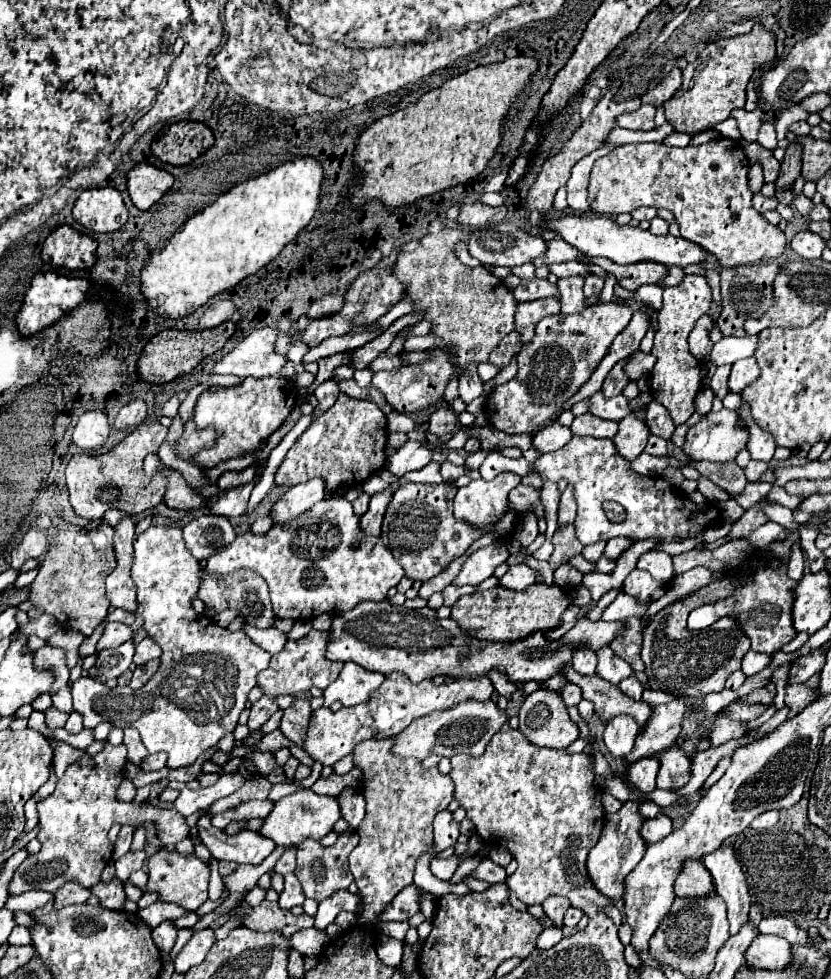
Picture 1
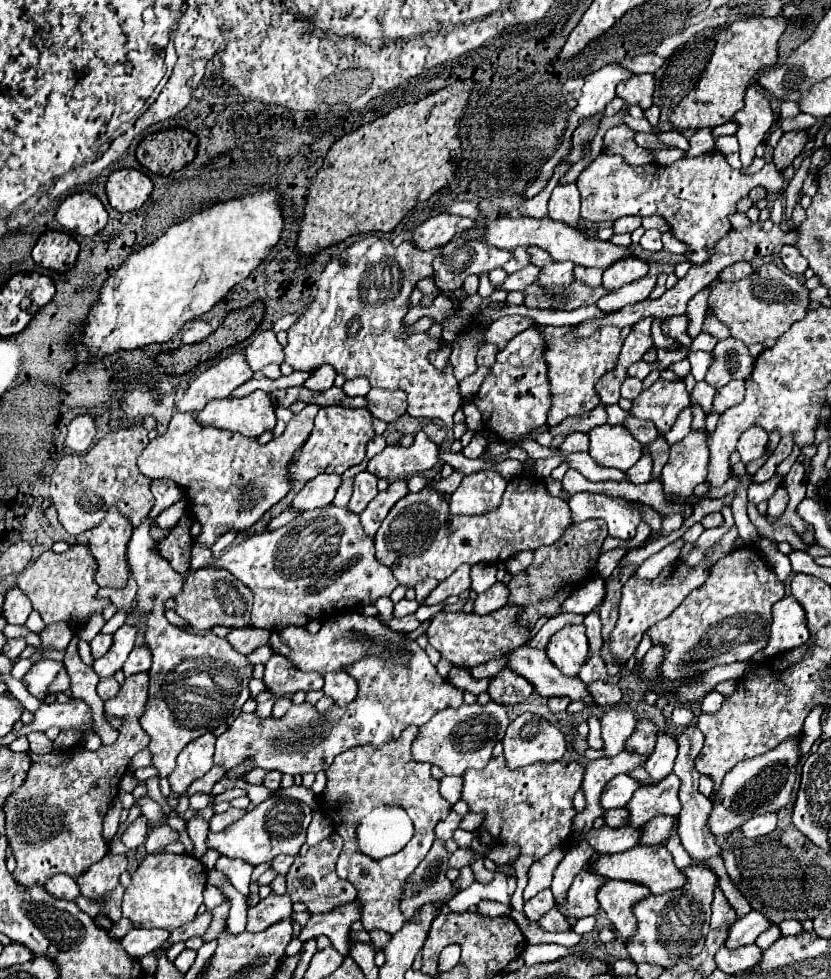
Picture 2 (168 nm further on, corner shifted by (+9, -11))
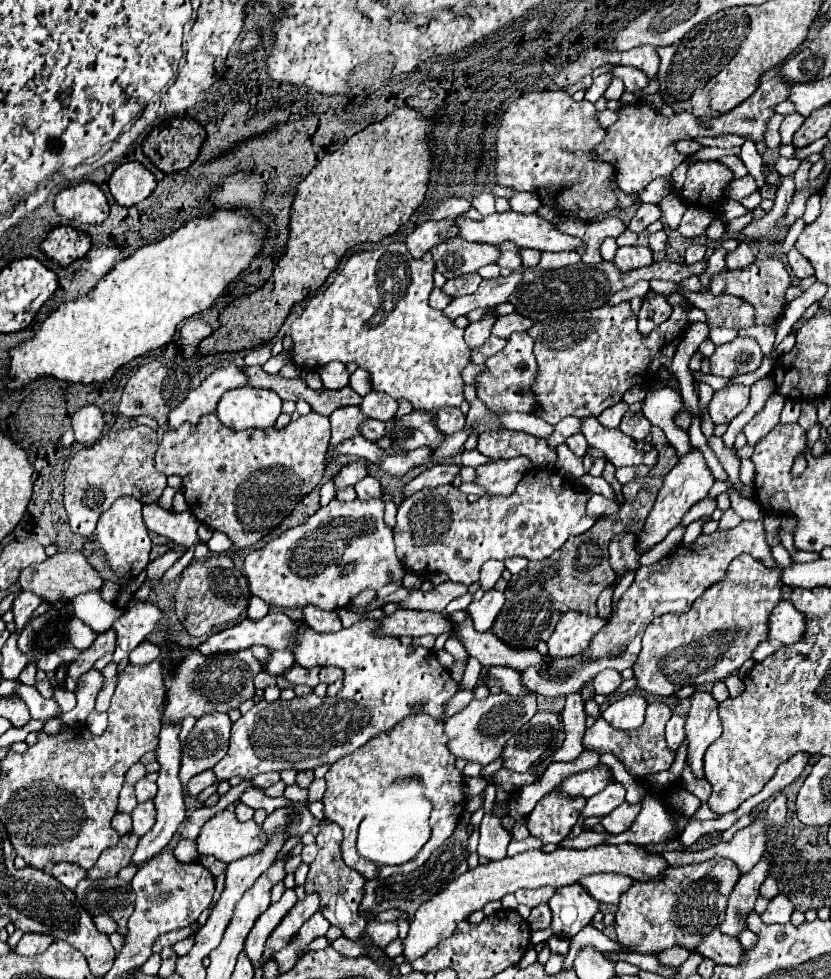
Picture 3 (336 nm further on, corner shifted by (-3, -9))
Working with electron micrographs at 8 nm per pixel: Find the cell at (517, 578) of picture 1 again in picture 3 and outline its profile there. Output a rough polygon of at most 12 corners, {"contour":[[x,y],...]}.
{"contour":[[488,590],[468,606],[474,628],[488,632],[502,606],[504,594]]}

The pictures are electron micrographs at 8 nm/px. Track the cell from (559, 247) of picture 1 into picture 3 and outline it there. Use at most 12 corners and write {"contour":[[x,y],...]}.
{"contour":[[502,242],[500,258],[500,268],[511,270],[520,268],[516,244]]}

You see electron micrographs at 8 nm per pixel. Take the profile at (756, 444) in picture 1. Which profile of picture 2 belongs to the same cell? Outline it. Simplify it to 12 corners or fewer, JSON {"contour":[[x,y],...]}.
{"contour":[[758,426],[740,436],[742,462],[760,460],[766,452],[768,434]]}

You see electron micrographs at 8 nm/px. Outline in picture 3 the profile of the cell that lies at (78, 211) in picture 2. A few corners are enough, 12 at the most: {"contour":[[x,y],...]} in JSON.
{"contour":[[92,182],[60,190],[54,208],[62,218],[100,224],[106,196]]}

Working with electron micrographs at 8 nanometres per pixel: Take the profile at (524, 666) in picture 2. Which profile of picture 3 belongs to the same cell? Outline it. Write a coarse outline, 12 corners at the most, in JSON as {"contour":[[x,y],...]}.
{"contour":[[470,616],[456,634],[482,666],[546,666],[538,650],[516,650],[474,630]]}

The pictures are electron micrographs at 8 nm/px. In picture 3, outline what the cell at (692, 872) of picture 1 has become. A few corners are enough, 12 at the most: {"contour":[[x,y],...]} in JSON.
{"contour":[[640,846],[526,850],[468,870],[410,922],[406,962],[518,888],[594,872],[654,880],[666,860]]}

